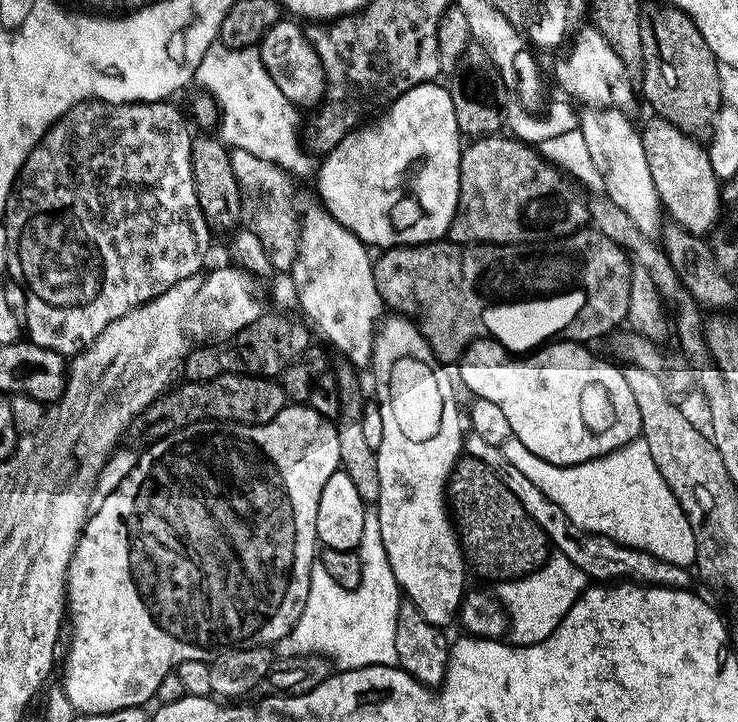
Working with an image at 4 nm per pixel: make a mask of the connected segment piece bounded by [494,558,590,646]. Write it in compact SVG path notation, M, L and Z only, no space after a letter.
M563 558L549 559L548 563L537 572L521 576L519 580L506 580L495 585L494 592L508 613L508 632L511 643L537 644L546 638L562 622L562 618L574 606L576 599L589 587L590 581L574 562Z

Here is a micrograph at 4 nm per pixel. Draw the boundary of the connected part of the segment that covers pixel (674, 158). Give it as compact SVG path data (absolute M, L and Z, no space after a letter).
M652 118L642 128L642 146L650 165L650 178L654 178L654 190L658 190L660 206L667 219L694 236L707 237L722 216L722 184L714 174L714 166L710 166L707 147L697 137L687 136L670 122L659 118Z

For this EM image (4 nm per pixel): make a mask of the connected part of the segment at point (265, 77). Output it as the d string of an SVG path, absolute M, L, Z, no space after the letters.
M217 40L202 56L193 79L196 86L202 86L201 89L216 101L218 138L229 148L247 150L258 158L278 164L293 177L311 177L317 171L317 159L303 148L302 138L300 140L296 132L299 111L275 85L261 60L259 47L230 49Z

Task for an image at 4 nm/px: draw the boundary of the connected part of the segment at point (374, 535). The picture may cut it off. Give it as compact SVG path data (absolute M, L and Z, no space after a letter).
M365 525L358 553L363 570L361 584L355 591L338 586L321 563L313 564L306 606L286 637L289 653L322 656L340 670L396 664L398 650L394 650L394 630L402 593L398 582L392 579L386 546L382 546L382 534L375 525Z

